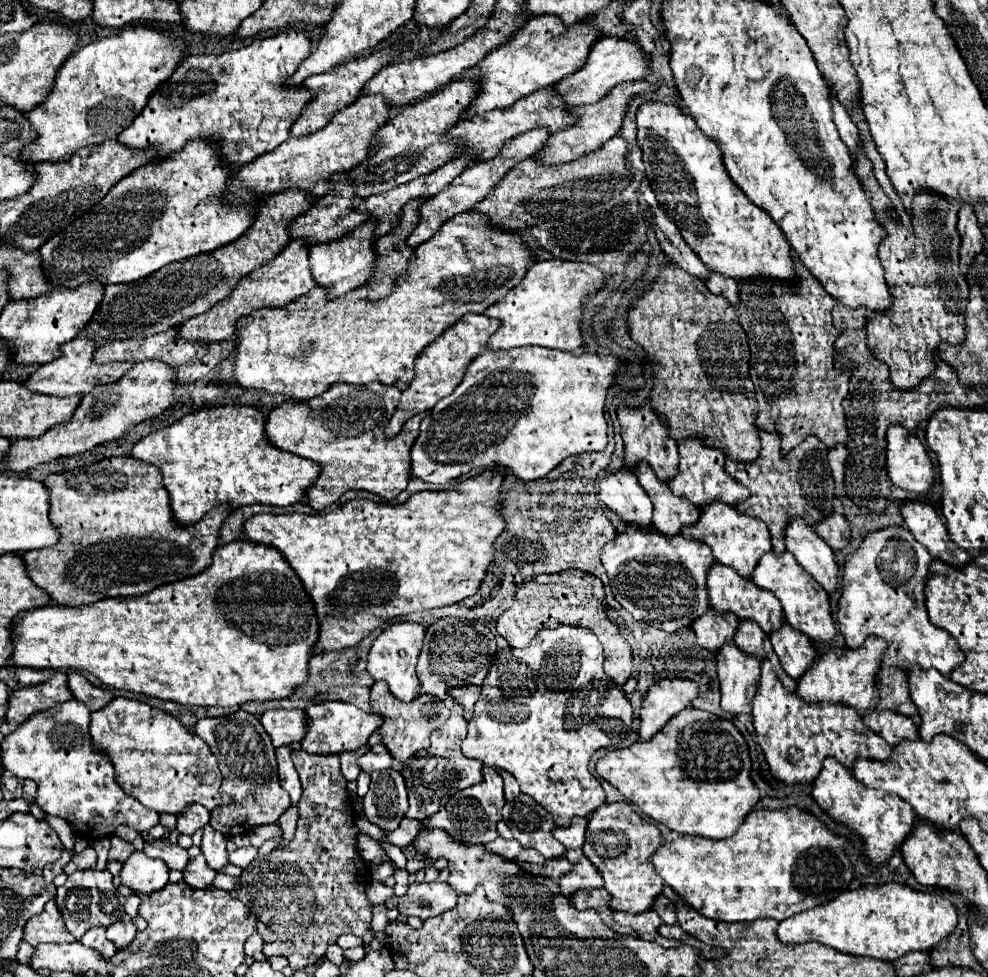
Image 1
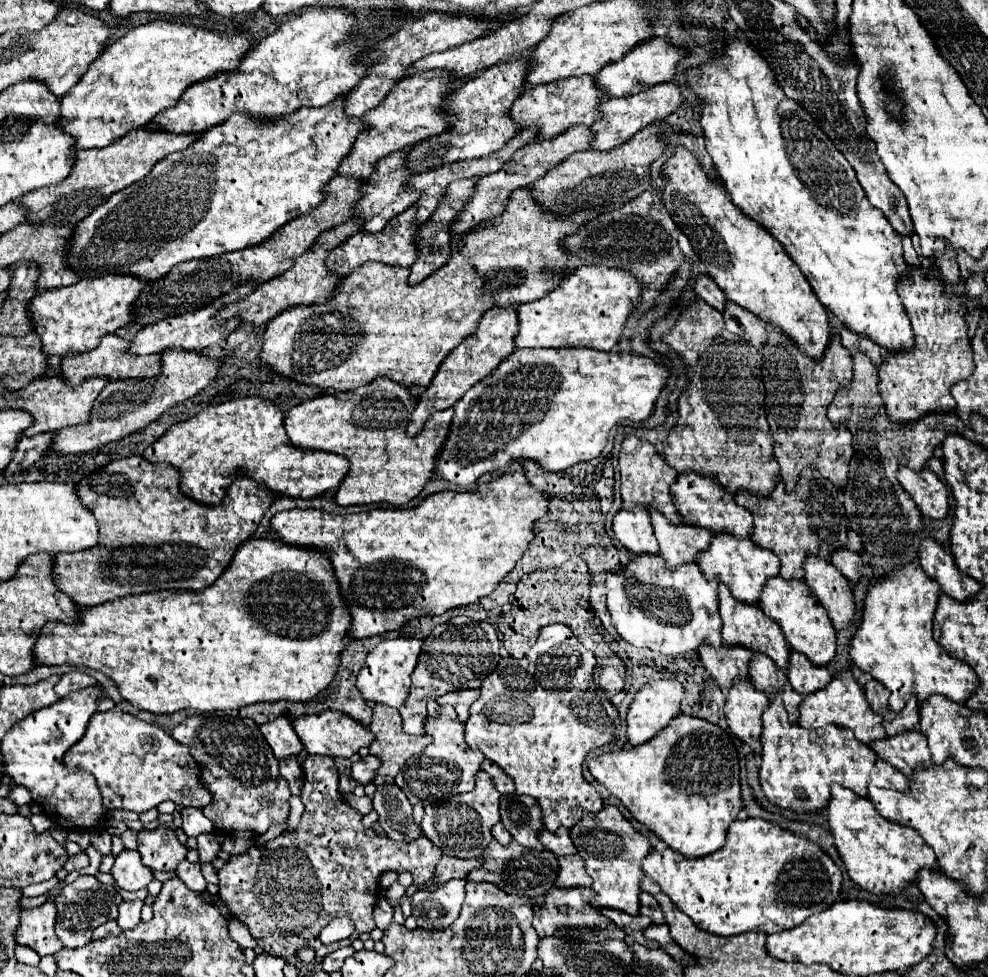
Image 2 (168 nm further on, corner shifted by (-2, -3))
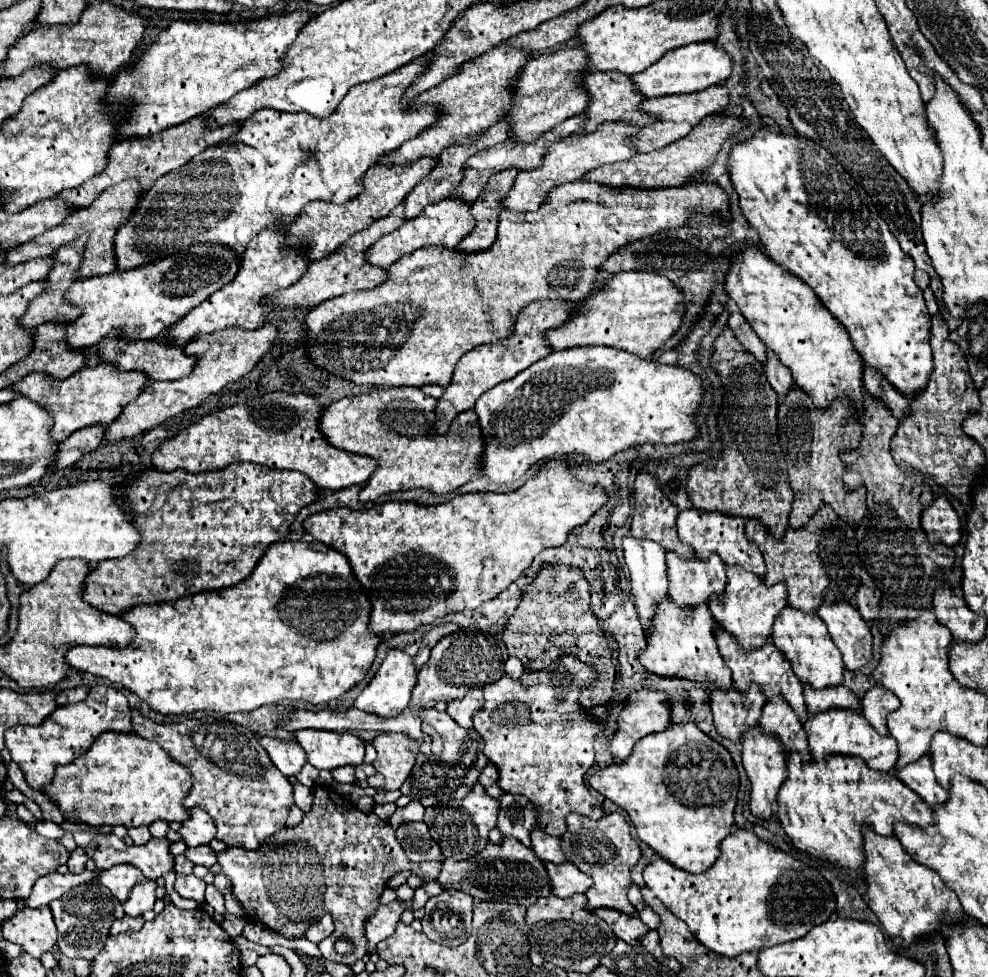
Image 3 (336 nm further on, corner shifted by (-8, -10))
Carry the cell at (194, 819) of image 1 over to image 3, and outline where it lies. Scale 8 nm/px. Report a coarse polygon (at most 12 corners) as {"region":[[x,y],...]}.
{"region":[[192,809],[180,825],[188,847],[214,839],[216,825],[208,813]]}

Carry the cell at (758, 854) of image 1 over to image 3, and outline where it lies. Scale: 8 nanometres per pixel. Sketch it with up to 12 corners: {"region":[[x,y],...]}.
{"region":[[736,829],[708,871],[644,881],[726,957],[836,913],[818,869]]}

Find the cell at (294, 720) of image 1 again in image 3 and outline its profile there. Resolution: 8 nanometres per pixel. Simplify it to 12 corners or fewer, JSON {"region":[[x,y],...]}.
{"region":[[260,737],[272,763],[286,777],[306,763],[296,741]]}

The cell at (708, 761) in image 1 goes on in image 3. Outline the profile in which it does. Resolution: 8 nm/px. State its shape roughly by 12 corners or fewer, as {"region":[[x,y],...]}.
{"region":[[694,723],[590,777],[690,873],[732,833],[732,755]]}

